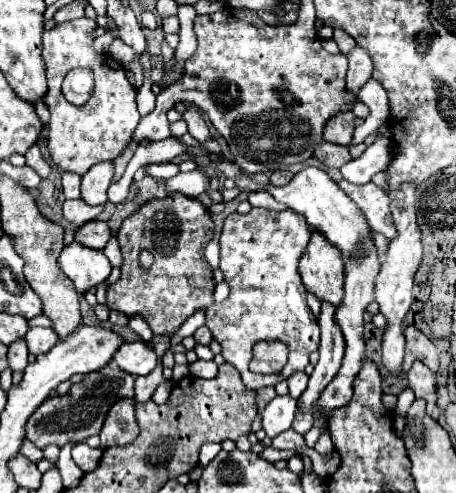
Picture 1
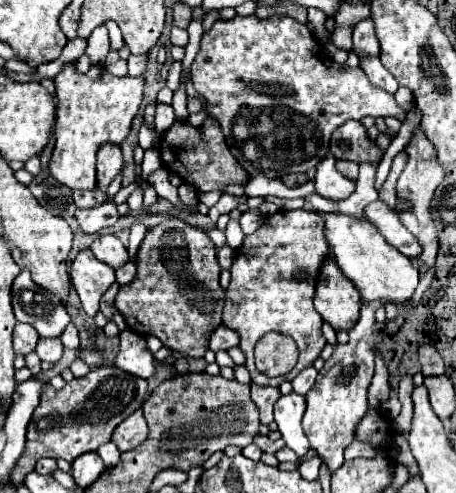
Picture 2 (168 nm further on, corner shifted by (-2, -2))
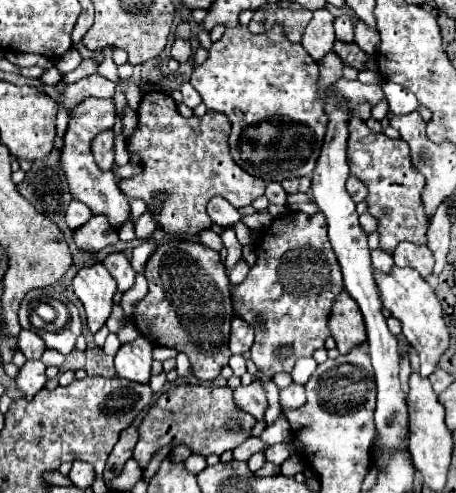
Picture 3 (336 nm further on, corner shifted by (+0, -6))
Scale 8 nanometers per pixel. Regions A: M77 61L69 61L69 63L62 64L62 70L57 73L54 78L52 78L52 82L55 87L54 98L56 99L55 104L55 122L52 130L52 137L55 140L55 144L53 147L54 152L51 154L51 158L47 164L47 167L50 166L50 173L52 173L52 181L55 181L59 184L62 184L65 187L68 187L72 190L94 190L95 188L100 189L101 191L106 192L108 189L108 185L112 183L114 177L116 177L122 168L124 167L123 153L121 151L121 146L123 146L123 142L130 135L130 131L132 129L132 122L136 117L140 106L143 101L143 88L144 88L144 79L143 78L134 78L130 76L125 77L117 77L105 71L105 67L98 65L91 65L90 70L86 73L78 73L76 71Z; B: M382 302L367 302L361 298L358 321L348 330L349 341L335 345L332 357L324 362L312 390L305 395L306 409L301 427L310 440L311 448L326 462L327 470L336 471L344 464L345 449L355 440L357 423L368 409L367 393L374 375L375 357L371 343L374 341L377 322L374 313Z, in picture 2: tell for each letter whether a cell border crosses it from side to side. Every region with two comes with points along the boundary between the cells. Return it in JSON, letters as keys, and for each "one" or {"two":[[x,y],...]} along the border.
{"A":{"two":[[120,146],[105,142],[97,150],[95,172],[97,187]]},"B":"one"}

